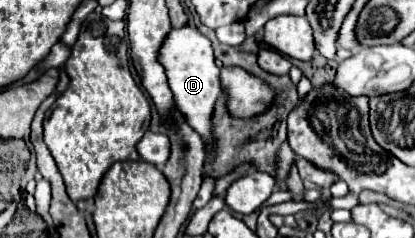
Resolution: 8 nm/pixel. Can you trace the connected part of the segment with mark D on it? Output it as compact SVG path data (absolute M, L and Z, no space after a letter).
M195 26L171 28L169 36L163 40L163 48L159 52L159 62L165 68L169 88L173 92L177 108L185 114L187 124L201 134L201 138L211 140L211 112L221 96L219 68L215 66L213 48L207 36L203 36Z

